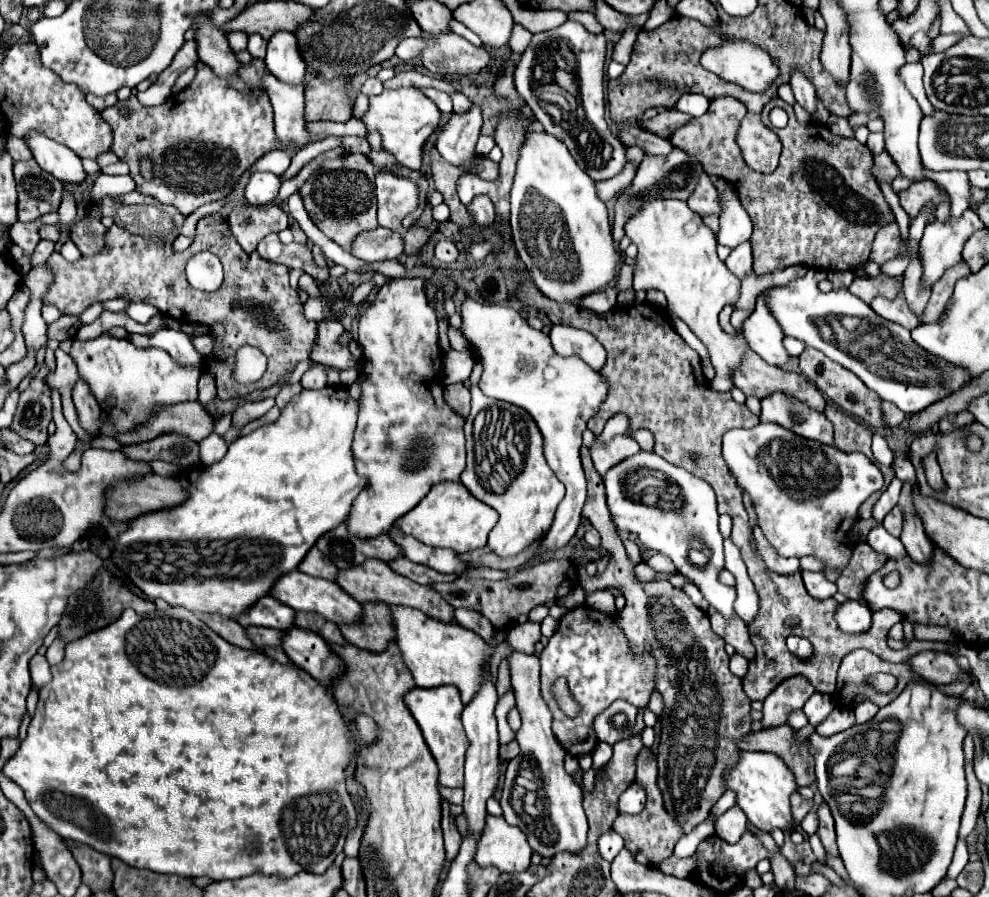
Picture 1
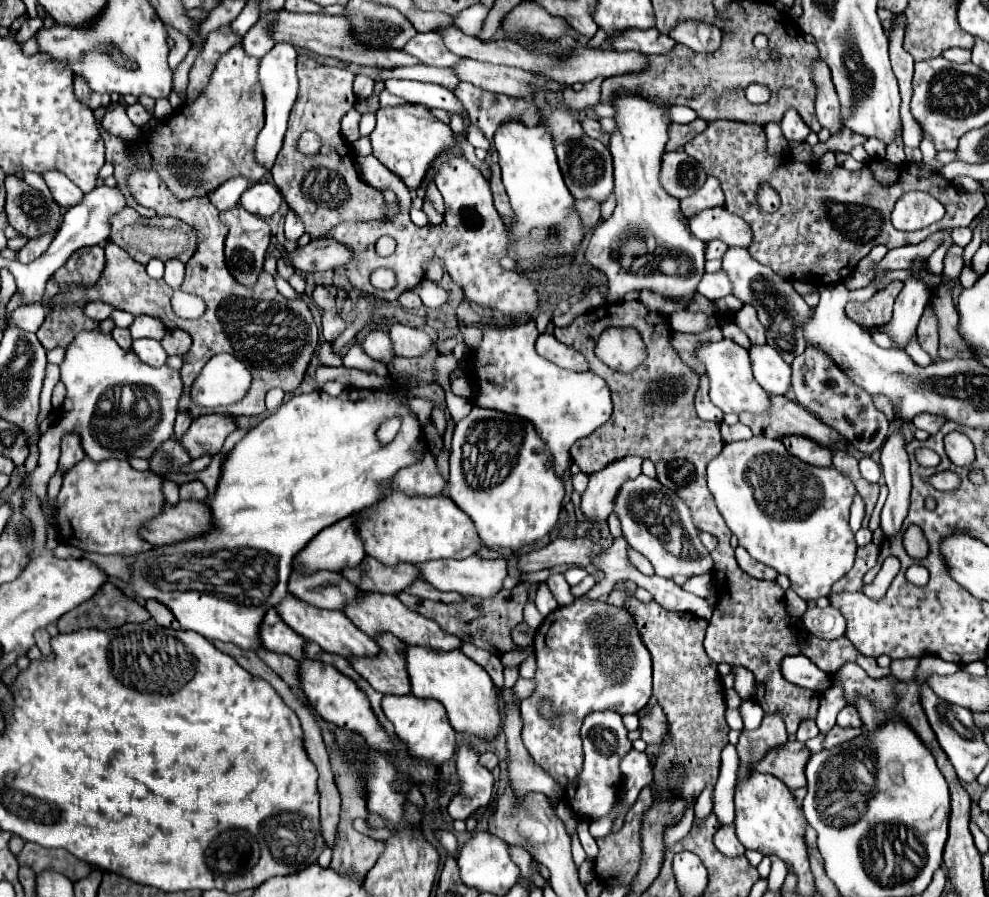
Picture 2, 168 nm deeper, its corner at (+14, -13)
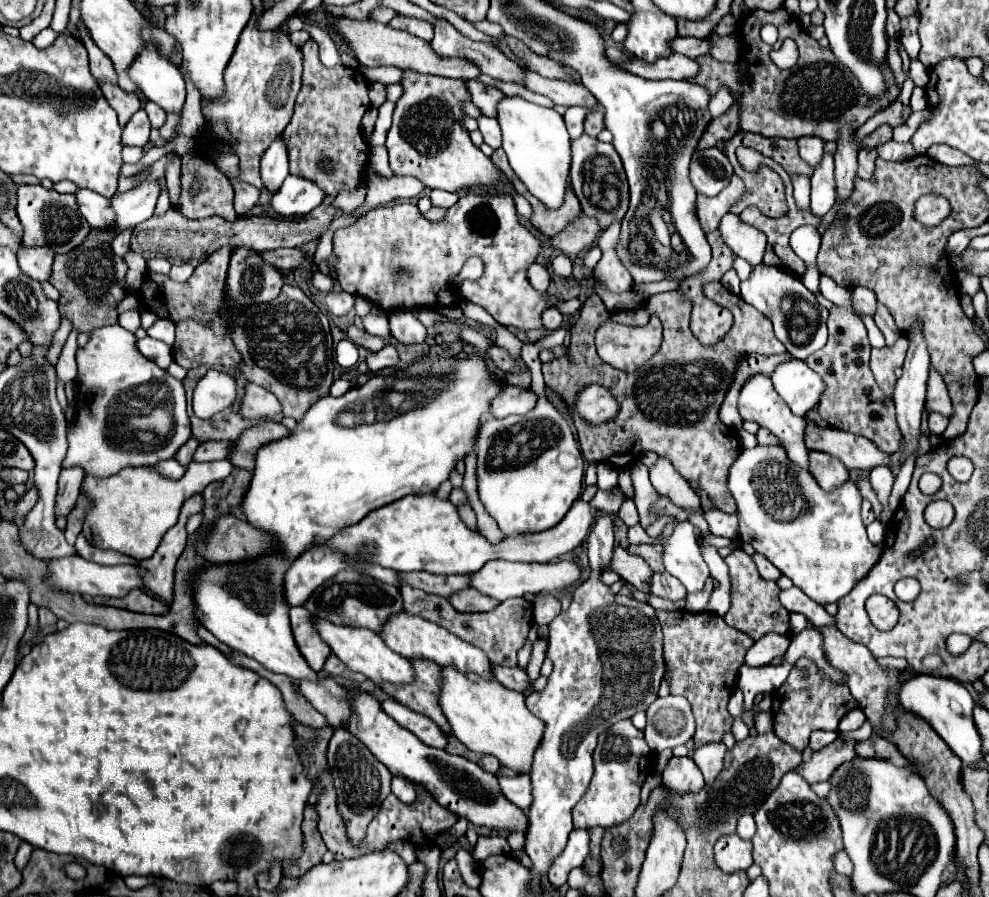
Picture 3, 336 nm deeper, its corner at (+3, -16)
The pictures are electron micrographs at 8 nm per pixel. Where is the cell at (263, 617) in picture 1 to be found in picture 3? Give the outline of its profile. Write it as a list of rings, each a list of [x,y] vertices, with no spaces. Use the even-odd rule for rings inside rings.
[[[296,606],[290,610],[290,622],[292,622],[292,632],[296,638],[296,644],[310,664],[312,670],[320,672],[324,666],[324,660],[332,654],[328,644],[320,640],[320,634],[316,632],[316,626],[312,622],[312,616],[304,606]]]

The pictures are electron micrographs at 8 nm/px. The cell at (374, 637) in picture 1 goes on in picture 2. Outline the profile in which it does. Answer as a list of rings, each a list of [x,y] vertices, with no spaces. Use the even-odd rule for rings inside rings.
[[[379,633],[373,639],[379,645],[379,653],[375,657],[349,657],[353,669],[383,695],[411,693],[405,671],[405,643],[391,633]]]

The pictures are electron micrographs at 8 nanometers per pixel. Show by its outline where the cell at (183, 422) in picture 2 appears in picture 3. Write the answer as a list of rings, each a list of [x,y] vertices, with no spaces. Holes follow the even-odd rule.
[[[190,438],[182,448],[180,448],[180,452],[176,454],[176,460],[186,468],[190,462],[192,462],[192,456],[194,456],[194,452],[196,452],[196,448],[198,448],[198,440],[196,438]]]

